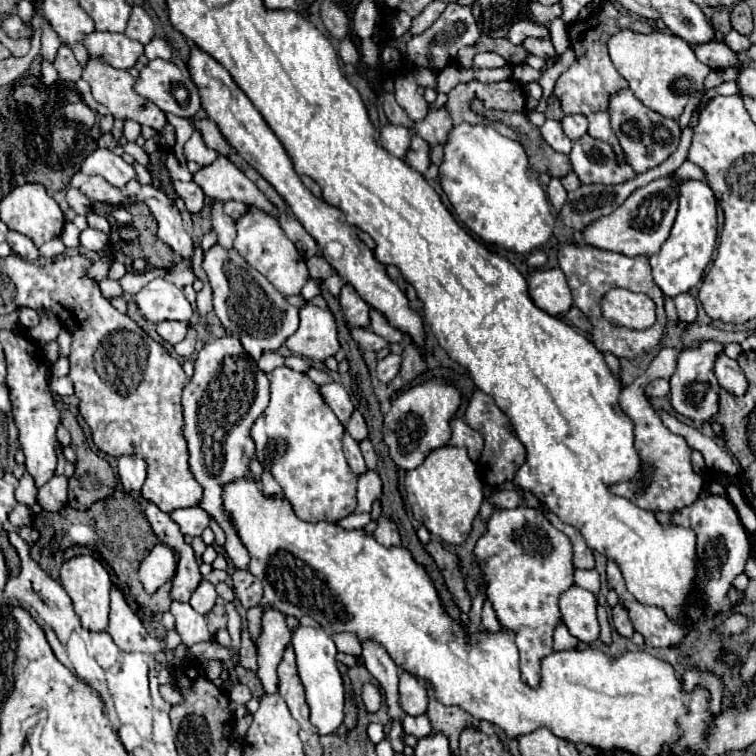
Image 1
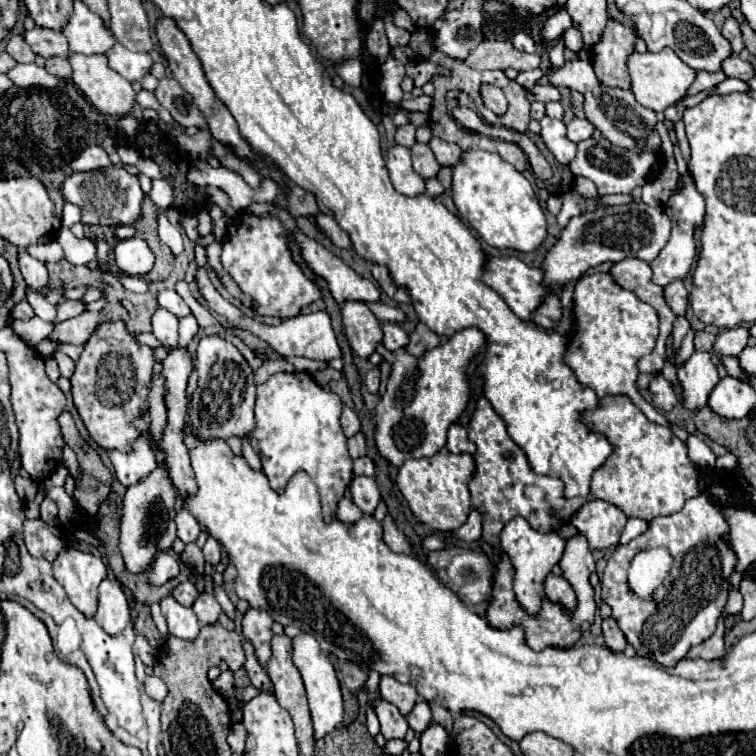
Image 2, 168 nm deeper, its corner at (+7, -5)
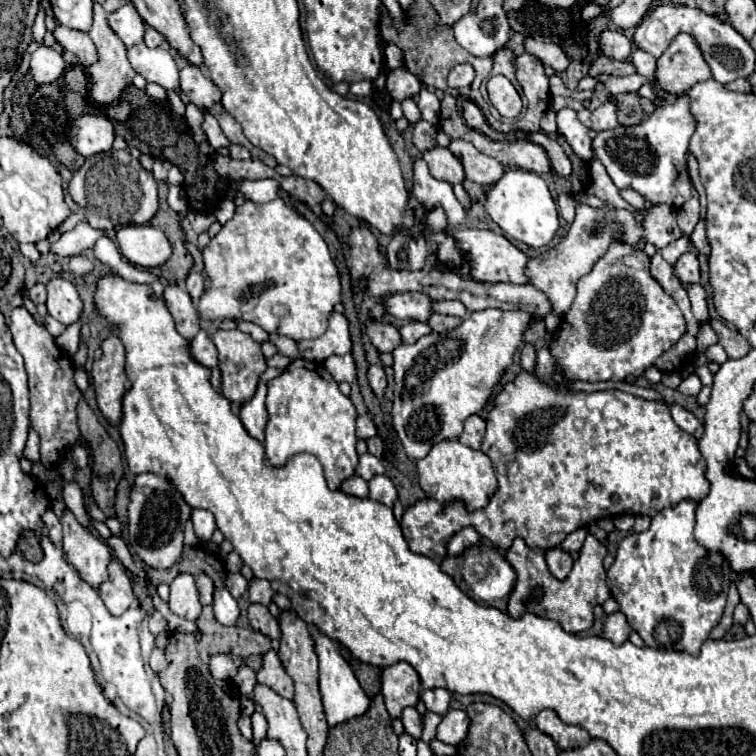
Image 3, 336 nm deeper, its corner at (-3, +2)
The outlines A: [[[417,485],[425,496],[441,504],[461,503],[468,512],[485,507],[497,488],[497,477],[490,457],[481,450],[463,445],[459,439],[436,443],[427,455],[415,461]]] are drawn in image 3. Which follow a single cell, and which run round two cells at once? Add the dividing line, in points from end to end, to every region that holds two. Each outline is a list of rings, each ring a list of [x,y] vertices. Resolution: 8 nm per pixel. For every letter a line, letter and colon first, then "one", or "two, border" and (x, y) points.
A: one

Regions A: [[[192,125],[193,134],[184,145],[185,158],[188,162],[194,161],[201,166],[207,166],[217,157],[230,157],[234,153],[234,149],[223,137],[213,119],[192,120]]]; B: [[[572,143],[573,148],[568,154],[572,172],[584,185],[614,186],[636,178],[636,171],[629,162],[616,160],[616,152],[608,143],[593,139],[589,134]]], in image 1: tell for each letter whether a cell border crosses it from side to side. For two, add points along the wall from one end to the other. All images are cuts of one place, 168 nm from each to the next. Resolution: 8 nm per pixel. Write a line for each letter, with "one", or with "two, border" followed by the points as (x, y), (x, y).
A: two, border (194, 129), (196, 128), (201, 133), (202, 139), (220, 155)
B: one

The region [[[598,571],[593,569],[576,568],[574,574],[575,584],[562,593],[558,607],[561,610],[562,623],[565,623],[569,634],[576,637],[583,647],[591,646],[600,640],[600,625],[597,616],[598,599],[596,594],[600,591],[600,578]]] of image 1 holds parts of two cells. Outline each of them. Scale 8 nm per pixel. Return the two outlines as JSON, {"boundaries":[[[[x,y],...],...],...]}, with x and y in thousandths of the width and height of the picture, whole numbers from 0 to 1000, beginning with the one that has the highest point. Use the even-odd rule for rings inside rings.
{"boundaries":[[[[762,751],[759,759],[761,772],[766,774],[766,776],[771,776],[771,779],[776,779],[776,782],[782,782],[782,784],[790,786],[794,780],[794,765],[791,755],[784,753],[767,753]]],[[[758,772],[743,784],[738,803],[742,807],[743,824],[747,824],[753,839],[762,843],[771,856],[794,847],[788,786]]]]}

